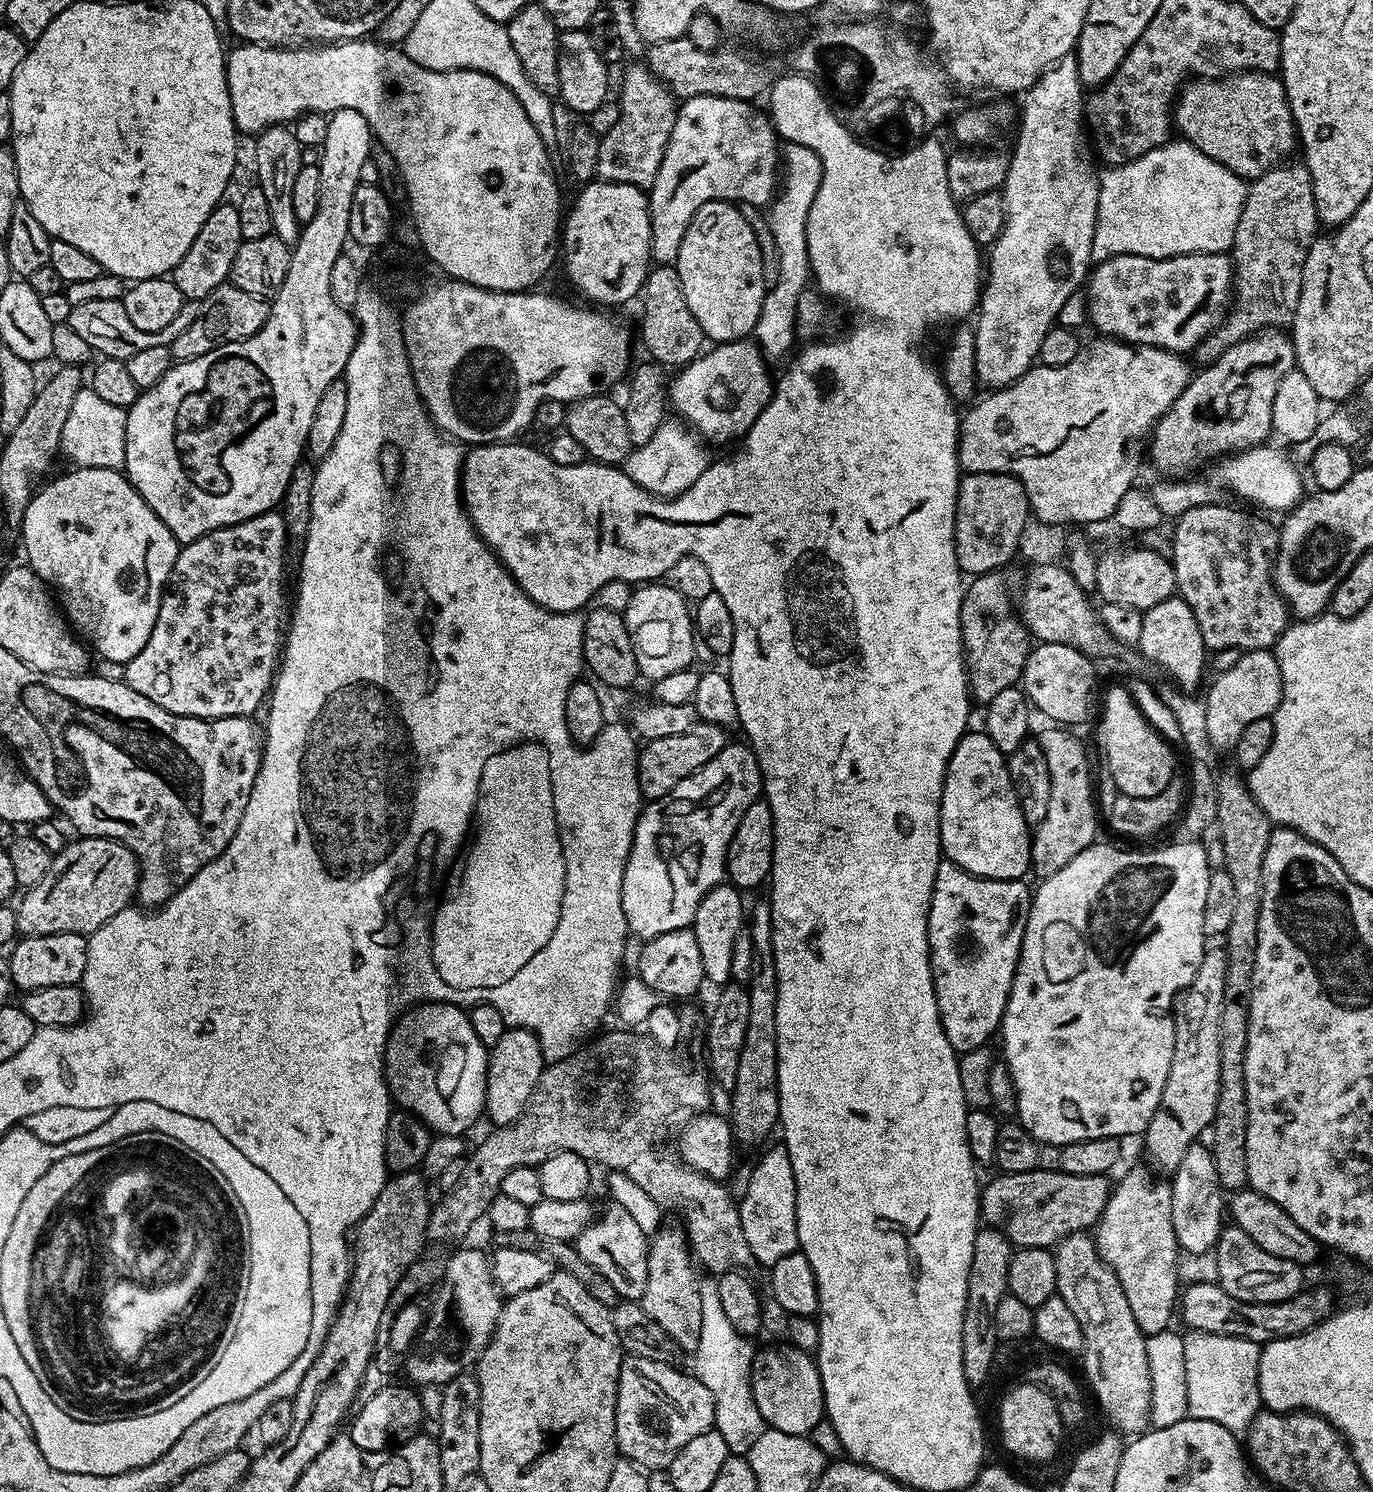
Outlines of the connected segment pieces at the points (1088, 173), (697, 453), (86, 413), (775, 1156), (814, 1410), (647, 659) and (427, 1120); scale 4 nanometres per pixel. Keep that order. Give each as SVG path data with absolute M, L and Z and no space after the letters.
M1069 54L1058 63L1051 64L1034 82L1034 86L1023 93L1022 100L1020 133L1016 136L1016 149L1010 152L1008 173L1002 189L1004 225L1002 234L991 245L992 257L986 260L986 283L975 313L976 378L988 390L1013 384L1033 367L1040 354L1042 338L1046 338L1056 324L1066 298L1081 291L1093 263L1092 243L1100 182L1098 172L1092 169L1094 156L1086 135L1084 114L1086 88L1080 82L1075 55Z
M666 422L650 438L650 442L633 447L623 462L623 470L635 484L645 488L651 496L671 498L680 496L708 469L710 457L703 448L701 437L693 434L683 423Z
M91 390L81 391L78 398L74 398L74 406L66 418L66 426L62 426L62 438L60 439L60 452L68 455L73 460L76 468L115 468L123 469L124 459L126 458L126 412L125 409L112 405L98 394Z
M776 1142L773 1148L767 1148L763 1149L764 1157L752 1168L744 1197L741 1195L738 1200L742 1230L746 1234L746 1242L750 1242L750 1254L754 1254L756 1264L760 1266L770 1266L800 1246L796 1229L794 1166L790 1166L790 1154L780 1142Z
M789 1345L768 1348L753 1357L751 1386L755 1405L762 1414L765 1425L782 1430L783 1433L795 1436L809 1435L811 1429L821 1420L823 1421L824 1391L821 1386L820 1371L817 1370L815 1359L807 1352L798 1351Z
M648 582L637 587L630 598L630 606L622 613L634 642L634 654L640 667L639 675L649 682L666 678L678 670L689 667L692 655L698 649L694 639L694 616L689 601L685 600L671 583Z
M426 1004L415 1005L401 1015L392 1025L392 1033L388 1036L388 1044L384 1048L384 1075L388 1077L388 1091L395 1103L403 1111L413 1112L423 1124L428 1125L433 1133L442 1136L458 1136L467 1133L467 1128L484 1112L484 1091L488 1081L488 1053L482 1042L478 1042L478 1034L474 1034L474 1026L470 1026L468 1013L463 1007L454 1004Z

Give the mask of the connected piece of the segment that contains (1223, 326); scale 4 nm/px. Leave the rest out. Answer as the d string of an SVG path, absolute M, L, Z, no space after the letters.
M1281 162L1248 184L1246 202L1238 218L1238 230L1234 230L1234 242L1230 249L1232 261L1232 291L1234 293L1226 315L1220 325L1194 349L1194 357L1200 366L1215 364L1230 346L1247 336L1253 336L1264 328L1279 328L1291 325L1298 298L1302 290L1302 266L1306 262L1308 248L1318 235L1314 186L1310 170L1303 162Z

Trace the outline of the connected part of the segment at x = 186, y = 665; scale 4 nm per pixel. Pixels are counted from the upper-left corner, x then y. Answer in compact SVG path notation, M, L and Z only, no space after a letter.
M279 511L263 512L249 520L243 520L237 524L231 524L218 530L210 530L202 538L190 541L181 547L176 555L176 561L172 567L172 573L168 575L166 591L160 598L160 609L156 615L154 628L150 630L142 650L130 658L130 662L123 665L122 679L129 684L134 691L150 698L162 710L170 710L175 716L193 716L199 720L221 720L222 718L234 718L235 716L251 717L265 703L270 689L274 683L274 677L278 671L278 665L282 659L282 633L286 628L286 608L284 612L284 555L288 552L290 537L286 530L286 522Z

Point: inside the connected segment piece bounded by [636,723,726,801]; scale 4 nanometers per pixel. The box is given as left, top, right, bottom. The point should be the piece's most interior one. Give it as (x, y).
(662, 763)

